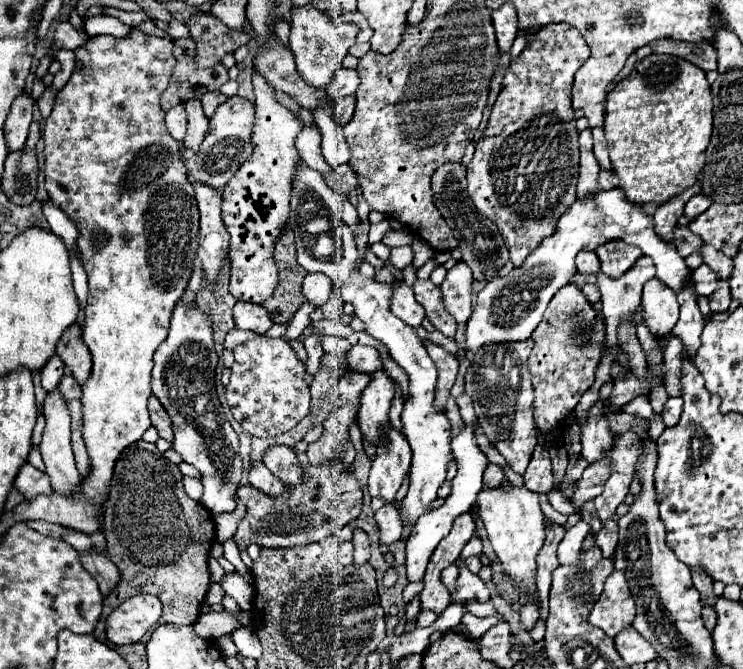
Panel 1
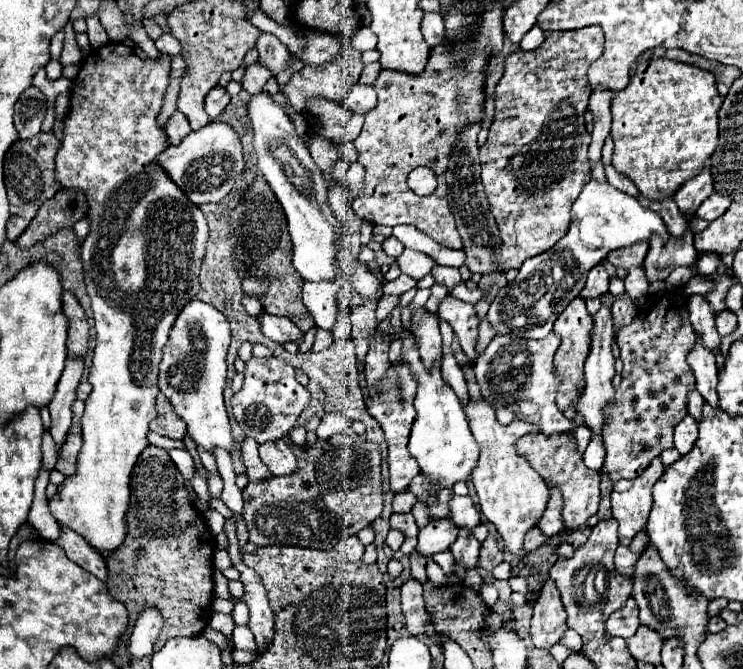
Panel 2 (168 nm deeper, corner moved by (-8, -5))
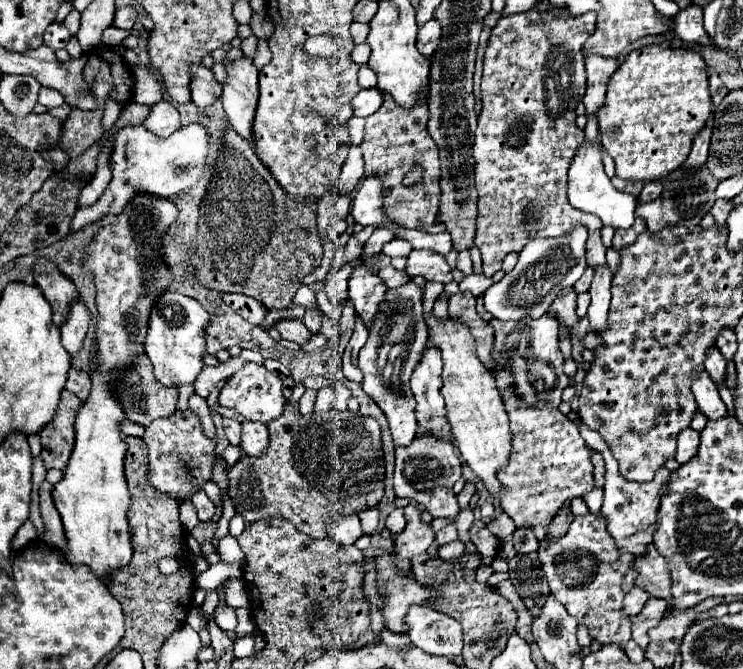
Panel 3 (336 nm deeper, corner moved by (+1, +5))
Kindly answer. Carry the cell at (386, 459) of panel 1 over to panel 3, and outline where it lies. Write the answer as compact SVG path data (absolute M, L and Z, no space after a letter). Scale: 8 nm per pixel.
M407 282L399 288L393 288L385 294L383 304L379 306L379 316L375 320L375 328L369 330L369 340L367 344L359 350L359 358L357 358L357 366L363 372L363 392L375 400L375 404L383 410L383 414L387 416L391 434L393 434L393 442L395 446L409 446L411 440L417 434L417 420L415 420L415 396L409 388L409 378L411 372L415 368L415 360L419 360L419 352L425 348L427 338L429 338L429 330L427 324L423 320L423 312L421 312L421 302L423 302L423 292L421 288L417 288L413 282Z

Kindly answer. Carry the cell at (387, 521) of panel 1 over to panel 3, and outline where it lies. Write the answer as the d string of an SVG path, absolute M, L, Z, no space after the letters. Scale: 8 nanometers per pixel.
M409 504L409 506L403 508L403 512L405 512L407 526L405 526L405 530L395 538L395 548L393 548L393 550L395 550L395 556L397 556L399 560L405 560L405 558L411 560L413 556L425 552L425 550L431 546L431 542L433 542L433 538L435 538L435 532L431 532L429 526L419 520L421 512L417 510L417 506L411 506L411 504Z

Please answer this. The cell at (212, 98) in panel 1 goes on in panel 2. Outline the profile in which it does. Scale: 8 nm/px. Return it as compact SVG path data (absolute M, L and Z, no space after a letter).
M222 86L212 88L206 96L206 112L210 120L216 120L222 114L222 110L228 106L228 102L230 102L230 94Z

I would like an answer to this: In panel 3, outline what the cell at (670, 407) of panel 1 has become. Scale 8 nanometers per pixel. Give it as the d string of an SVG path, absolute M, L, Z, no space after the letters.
M693 428L681 430L677 436L677 456L675 456L677 462L679 464L687 462L697 452L697 446L699 446L699 432Z

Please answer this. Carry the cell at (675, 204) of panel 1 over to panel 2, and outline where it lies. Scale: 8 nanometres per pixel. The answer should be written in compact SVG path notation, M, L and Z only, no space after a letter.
M704 166L704 170L700 174L696 174L688 182L684 182L684 186L680 186L680 190L674 194L674 200L676 200L678 208L680 208L680 212L684 212L686 216L690 216L692 212L696 212L696 208L712 192L714 192L714 188L712 188L710 166Z

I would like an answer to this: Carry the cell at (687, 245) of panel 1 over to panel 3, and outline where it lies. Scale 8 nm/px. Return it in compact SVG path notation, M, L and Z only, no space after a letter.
M647 182L637 198L639 202L649 202L649 200L655 200L659 194L661 194L661 182Z

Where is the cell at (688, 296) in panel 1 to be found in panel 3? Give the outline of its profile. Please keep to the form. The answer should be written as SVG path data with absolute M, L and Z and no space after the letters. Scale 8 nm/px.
M697 370L695 372L695 384L693 384L693 394L697 400L699 410L709 418L709 420L717 420L723 418L727 414L727 408L723 404L723 400L719 398L717 386L711 380L711 376L707 374L707 370Z

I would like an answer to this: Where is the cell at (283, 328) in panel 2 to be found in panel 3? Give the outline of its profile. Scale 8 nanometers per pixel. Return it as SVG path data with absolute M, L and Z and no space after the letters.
M285 318L285 320L279 320L273 328L279 330L281 338L287 338L287 340L293 340L297 344L305 344L311 336L311 332L307 332L307 328L303 326L301 320L293 320L293 318Z

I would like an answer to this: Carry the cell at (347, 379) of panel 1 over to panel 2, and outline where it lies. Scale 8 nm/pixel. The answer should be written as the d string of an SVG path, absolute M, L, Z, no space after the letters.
M328 414L328 416L322 418L316 434L318 434L320 438L332 438L334 434L346 430L348 426L350 426L350 420L348 420L348 418L340 416L340 414Z

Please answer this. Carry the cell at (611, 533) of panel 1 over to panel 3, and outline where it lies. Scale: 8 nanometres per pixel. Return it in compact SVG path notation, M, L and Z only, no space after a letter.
M647 544L643 556L635 556L633 568L639 574L635 578L635 586L643 588L649 596L669 600L671 576L667 574L667 562L663 560L663 556L659 556L653 544Z

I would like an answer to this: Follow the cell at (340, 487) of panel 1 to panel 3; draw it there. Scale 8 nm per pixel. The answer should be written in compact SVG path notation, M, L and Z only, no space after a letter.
M287 404L283 416L295 416L287 420L271 420L269 428L269 448L263 456L243 456L235 466L229 468L229 498L235 506L235 512L245 518L245 524L253 524L259 520L267 520L273 516L281 516L291 520L293 526L307 534L309 538L325 538L327 528L335 518L355 516L361 510L369 508L365 504L367 494L371 492L371 484L381 484L383 498L383 478L385 478L385 462L381 452L381 432L375 418L353 414L353 412L325 412L311 414L309 418L301 418L299 410Z

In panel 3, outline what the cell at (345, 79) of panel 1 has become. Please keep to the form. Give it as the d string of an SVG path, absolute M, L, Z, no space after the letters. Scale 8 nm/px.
M361 88L353 100L351 100L351 106L353 106L353 112L355 116L369 116L373 112L379 110L383 98L381 98L381 92L377 88Z

